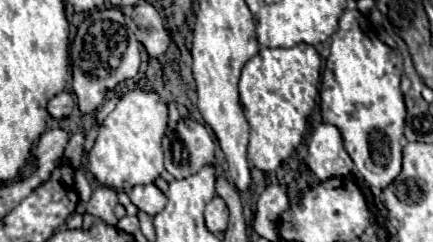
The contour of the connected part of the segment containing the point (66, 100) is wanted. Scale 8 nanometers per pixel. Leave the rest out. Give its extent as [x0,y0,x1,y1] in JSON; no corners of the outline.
[48,91,74,119]

